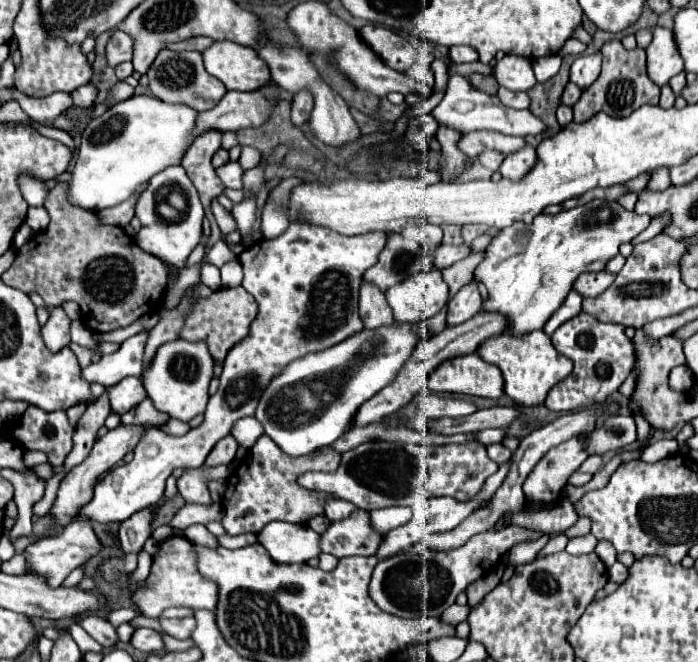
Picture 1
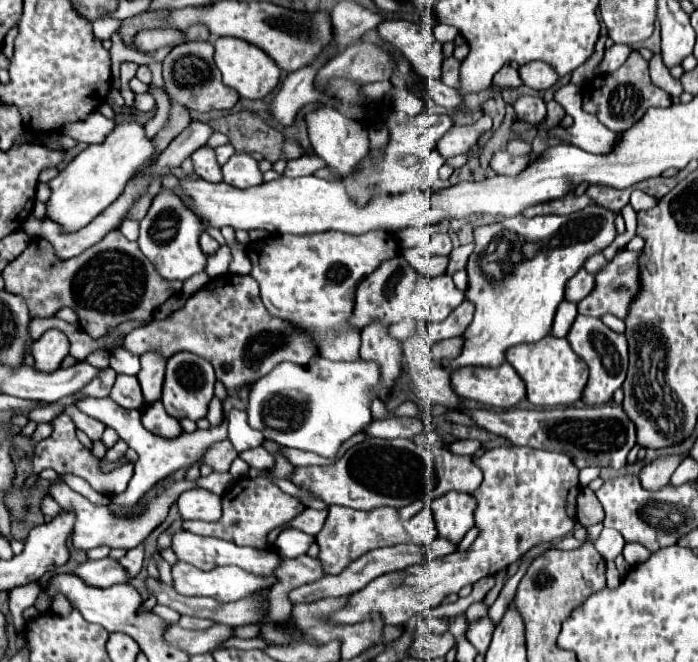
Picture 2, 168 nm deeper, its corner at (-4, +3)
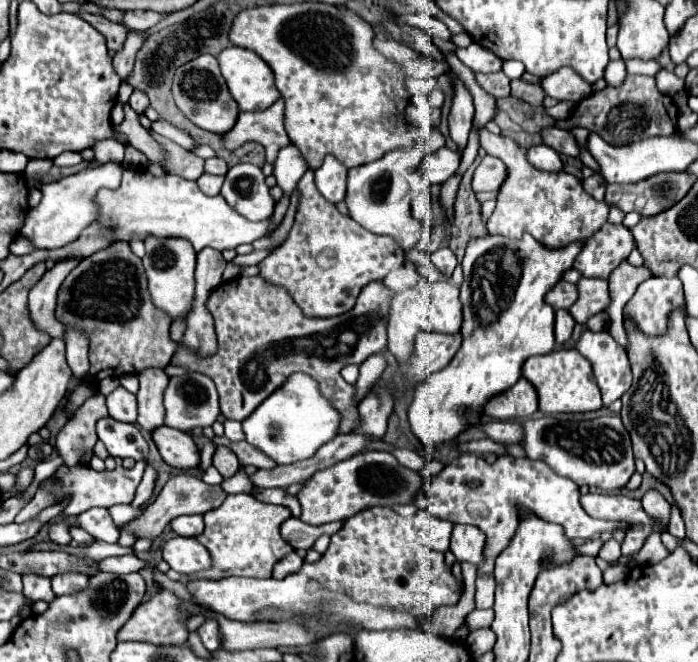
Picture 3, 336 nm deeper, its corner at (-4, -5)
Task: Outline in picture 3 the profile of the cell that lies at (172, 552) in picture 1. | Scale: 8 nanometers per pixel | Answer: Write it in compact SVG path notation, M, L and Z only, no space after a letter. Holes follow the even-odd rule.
M371 507L369 511L361 511L343 521L343 527L331 535L331 543L327 551L321 555L317 563L305 563L301 571L287 575L285 579L243 579L243 577L225 577L225 579L193 579L187 583L187 591L193 599L229 619L237 621L255 621L257 613L267 607L279 607L283 611L293 611L285 619L299 619L305 615L313 615L317 611L333 611L337 621L347 619L363 629L421 629L421 619L429 617L431 611L439 605L455 605L459 601L459 585L451 571L443 563L443 555L417 547L405 541L403 535L403 517L397 515L389 507Z

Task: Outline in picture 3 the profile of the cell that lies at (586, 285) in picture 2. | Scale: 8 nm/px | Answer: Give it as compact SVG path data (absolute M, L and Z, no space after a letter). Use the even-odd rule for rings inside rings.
M561 281L557 283L557 287L553 287L553 291L549 291L547 303L551 303L555 309L569 309L577 301L577 297L577 285Z

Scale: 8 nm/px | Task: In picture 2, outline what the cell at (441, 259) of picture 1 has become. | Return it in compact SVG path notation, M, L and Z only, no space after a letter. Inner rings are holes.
M417 247L415 249L403 249L401 255L403 255L403 259L407 259L407 263L419 275L429 275L429 277L445 273L447 261L449 261L449 257L435 257L435 255L421 253L421 249L417 249Z

